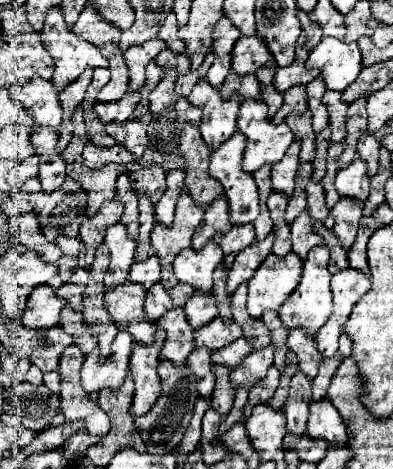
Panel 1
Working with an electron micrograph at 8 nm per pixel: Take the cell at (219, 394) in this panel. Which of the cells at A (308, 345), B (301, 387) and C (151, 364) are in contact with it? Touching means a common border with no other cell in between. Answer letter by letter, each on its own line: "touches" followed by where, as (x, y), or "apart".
A: apart
B: apart
C: apart

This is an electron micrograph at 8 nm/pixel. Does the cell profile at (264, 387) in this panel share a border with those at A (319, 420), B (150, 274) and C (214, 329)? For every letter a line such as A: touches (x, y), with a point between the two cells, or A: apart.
A: apart
B: apart
C: apart

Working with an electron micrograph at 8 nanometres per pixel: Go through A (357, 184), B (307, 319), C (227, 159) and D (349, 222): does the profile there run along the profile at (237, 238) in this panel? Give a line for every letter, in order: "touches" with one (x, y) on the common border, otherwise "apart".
A: apart
B: apart
C: touches (243, 225)
D: apart

